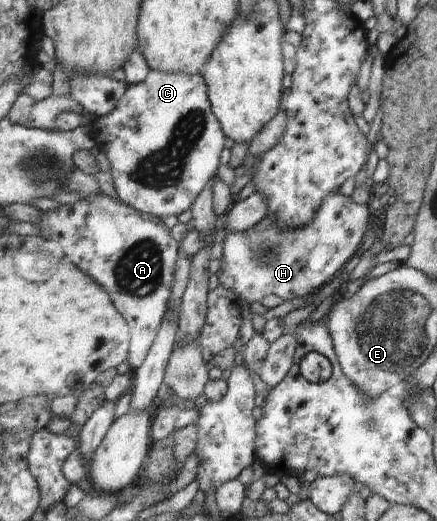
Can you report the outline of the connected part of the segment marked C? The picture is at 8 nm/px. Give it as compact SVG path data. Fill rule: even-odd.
M149 70L145 81L128 85L119 103L106 116L96 117L89 125L96 147L110 161L113 181L119 199L126 206L145 216L163 218L181 215L192 206L221 165L219 154L223 151L223 133L219 120L213 115L204 77L183 72L165 73Z

